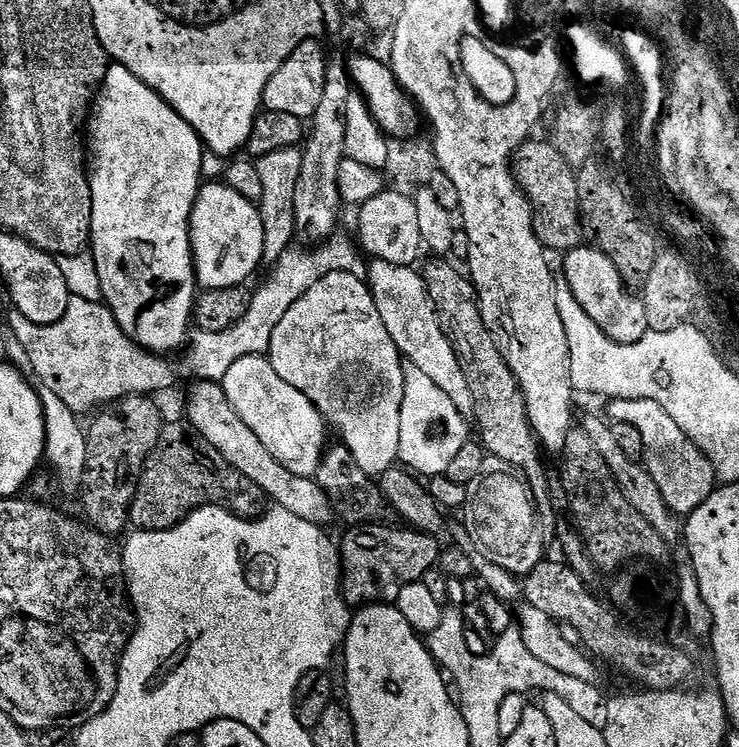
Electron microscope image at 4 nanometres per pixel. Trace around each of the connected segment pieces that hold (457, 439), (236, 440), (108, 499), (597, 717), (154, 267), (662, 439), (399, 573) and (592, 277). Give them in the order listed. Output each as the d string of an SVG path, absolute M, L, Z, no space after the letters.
M405 363L404 366L404 401L402 402L402 438L400 439L399 463L413 473L425 472L428 478L443 476L447 466L457 457L462 446L470 440L469 421L460 413L458 406L446 398L443 390L428 377L425 372L418 370L418 366Z
M196 382L191 386L193 388L188 396L187 423L197 428L202 438L206 438L206 442L210 442L210 446L214 446L214 450L218 450L218 454L222 454L222 458L226 458L226 462L234 466L234 470L246 474L246 478L258 485L275 507L290 510L290 514L298 514L298 518L306 518L306 522L321 526L328 526L334 520L332 503L322 486L311 476L290 474L290 470L286 470L286 466L282 466L282 462L278 462L278 458L274 458L270 450L266 450L266 446L258 442L254 430L250 430L250 426L246 426L242 418L238 418L234 406L230 406L219 383Z
M125 396L111 410L101 411L101 416L93 422L92 428L90 424L87 429L86 466L82 485L83 515L87 523L103 536L119 537L119 532L129 527L140 475L149 454L154 446L158 446L160 431L166 423L165 417L160 417L160 408L154 401L152 396Z
M445 607L438 630L427 633L426 643L433 660L450 677L454 688L456 683L458 707L464 720L471 721L472 716L492 716L503 710L508 696L515 692L532 692L535 688L541 688L541 693L553 692L558 694L558 698L566 698L566 702L570 702L570 706L574 706L574 710L586 718L590 726L603 730L608 725L608 700L599 692L599 687L590 682L582 682L582 678L560 674L553 667L538 662L538 658L526 650L526 642L522 642L519 627L513 626L500 634L497 644L494 644L488 655L472 654L467 648L466 624L462 612L459 607Z
M112 62L106 70L106 78L100 83L100 90L90 109L90 119L86 125L86 152L90 157L90 171L88 181L92 191L92 238L90 241L90 255L94 258L94 266L98 266L98 282L102 282L103 303L108 305L114 314L118 326L122 326L124 333L138 346L147 352L157 354L179 353L185 347L193 327L192 308L196 305L198 285L196 283L196 265L192 262L192 239L190 238L190 218L196 195L202 187L202 158L205 147L200 143L200 135L187 124L179 114L150 86L146 86L126 66Z
M630 398L611 401L607 406L609 408L606 416L609 421L629 424L638 429L638 434L642 434L642 463L647 468L650 478L654 478L668 509L677 518L691 516L718 487L716 471L710 458L702 454L702 450L689 438L686 430L682 430L682 426L678 426L678 422L674 422L674 418L670 418L670 414L666 414L662 406L658 406L658 402L650 402L646 398Z
M386 525L351 527L340 542L341 592L350 608L361 608L380 601L394 604L406 586L419 583L423 574L439 563L442 544L435 535Z
M581 246L563 257L562 279L568 283L578 306L598 322L598 326L614 342L633 344L650 331L646 322L646 306L633 289L627 288L614 262L595 246Z

